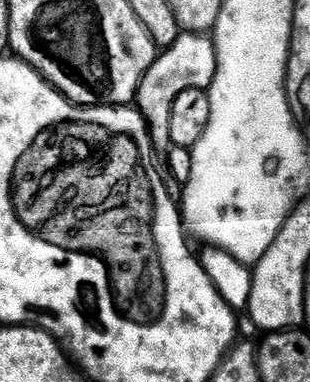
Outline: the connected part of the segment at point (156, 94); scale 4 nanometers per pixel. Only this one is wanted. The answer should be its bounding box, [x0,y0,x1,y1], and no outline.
[136,32,216,154]

